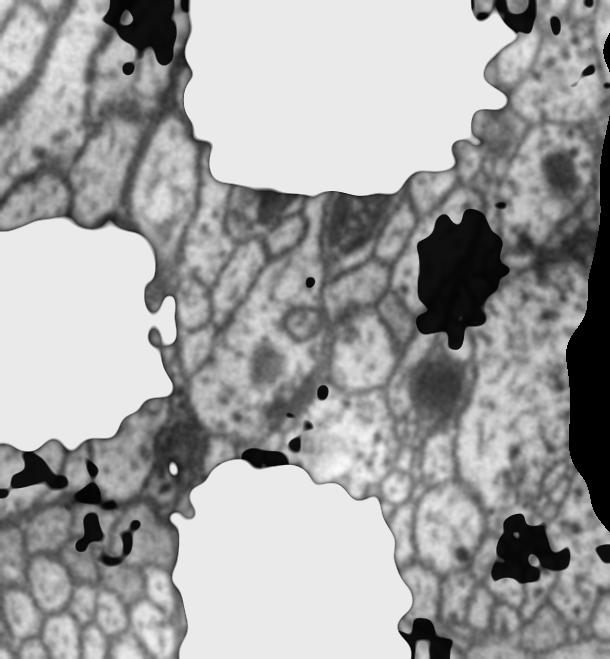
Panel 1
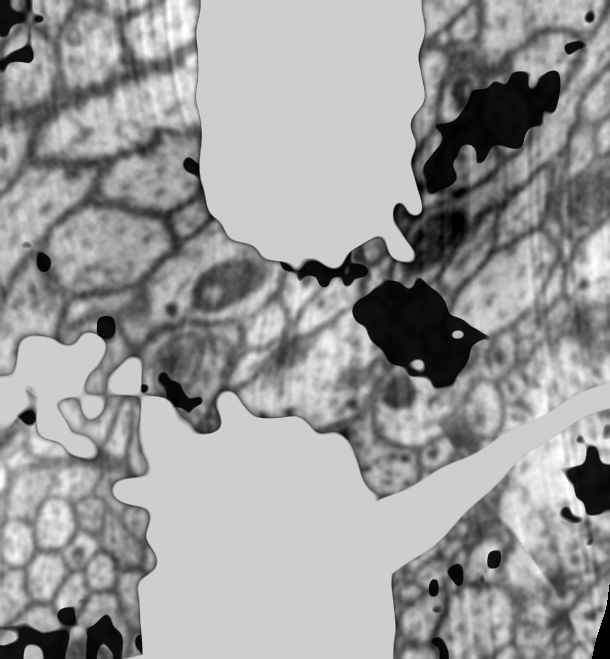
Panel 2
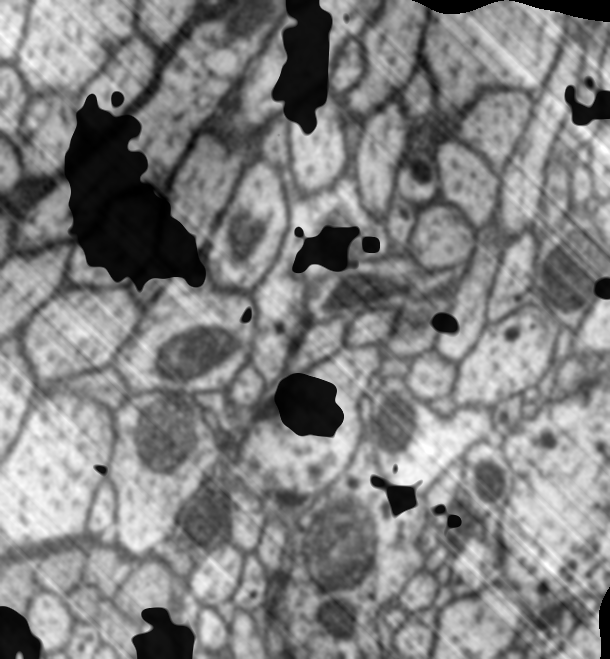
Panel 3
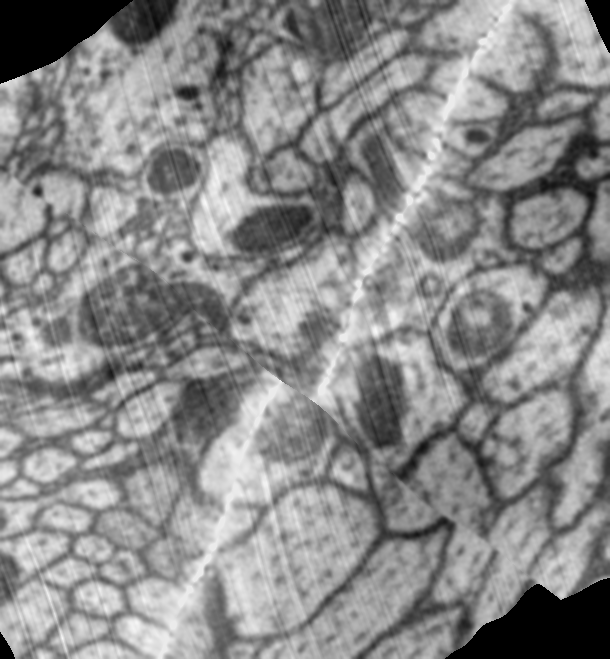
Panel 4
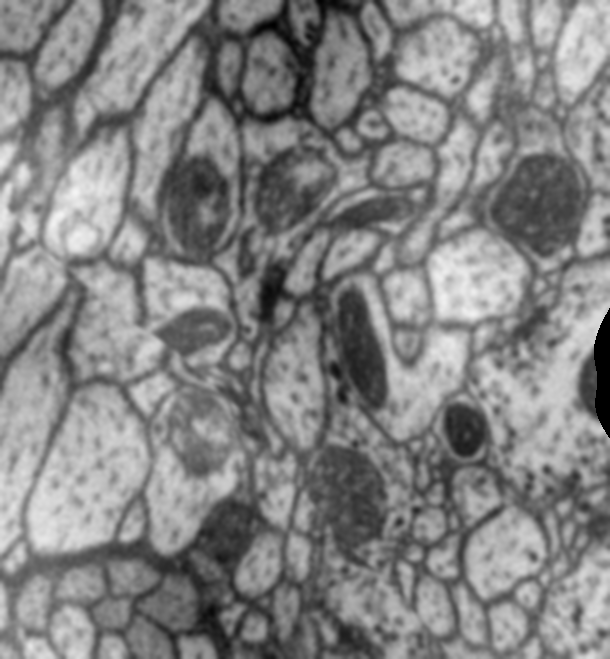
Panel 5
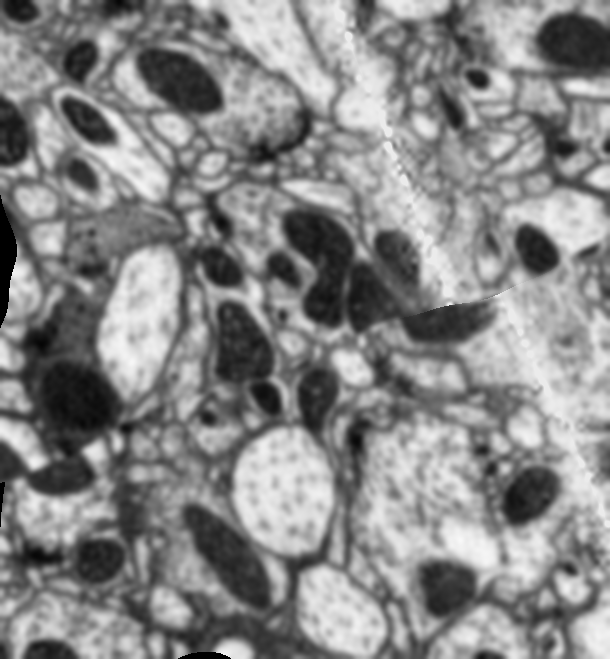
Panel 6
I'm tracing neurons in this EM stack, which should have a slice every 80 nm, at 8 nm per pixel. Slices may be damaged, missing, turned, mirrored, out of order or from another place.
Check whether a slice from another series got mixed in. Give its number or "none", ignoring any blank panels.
6

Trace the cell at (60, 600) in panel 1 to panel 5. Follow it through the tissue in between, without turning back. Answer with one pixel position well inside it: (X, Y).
(73, 632)

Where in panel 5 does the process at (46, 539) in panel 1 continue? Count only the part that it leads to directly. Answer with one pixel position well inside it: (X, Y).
(85, 584)

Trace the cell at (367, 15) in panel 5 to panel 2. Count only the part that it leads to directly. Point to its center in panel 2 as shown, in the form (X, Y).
(467, 27)

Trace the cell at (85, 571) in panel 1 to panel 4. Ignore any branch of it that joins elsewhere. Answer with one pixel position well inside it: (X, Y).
(161, 557)

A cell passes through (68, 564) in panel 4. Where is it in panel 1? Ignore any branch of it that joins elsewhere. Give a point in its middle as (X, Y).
(95, 645)

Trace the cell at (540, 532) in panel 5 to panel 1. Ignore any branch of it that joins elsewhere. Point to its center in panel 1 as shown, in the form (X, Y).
(449, 524)

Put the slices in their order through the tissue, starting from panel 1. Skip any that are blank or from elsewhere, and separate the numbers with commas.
1, 2, 3, 4, 5

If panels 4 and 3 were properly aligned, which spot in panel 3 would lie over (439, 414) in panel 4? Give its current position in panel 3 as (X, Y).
(179, 301)

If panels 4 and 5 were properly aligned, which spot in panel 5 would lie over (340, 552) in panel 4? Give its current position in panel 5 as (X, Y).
(75, 446)

